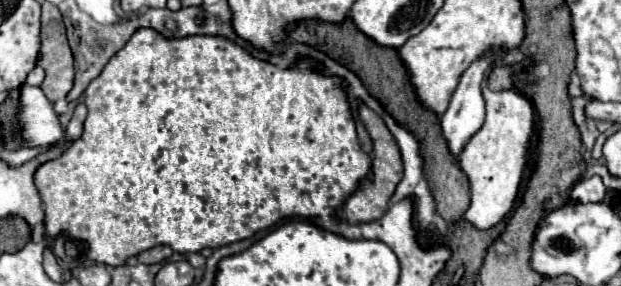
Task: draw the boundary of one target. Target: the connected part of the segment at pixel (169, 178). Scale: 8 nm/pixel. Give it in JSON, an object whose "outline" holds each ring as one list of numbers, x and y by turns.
{"outline":[[139,29,127,41,127,45,117,51,101,75,93,79,85,91,87,119,83,125,83,135,55,161,45,163,35,173,35,183,41,193,41,201,45,203,45,231,51,239,59,233,67,233,75,241,87,243,87,259,101,265,119,265,137,253,167,245,177,253,195,253,205,247,223,247,247,237,253,237,257,231,269,229,277,225,285,217,333,217,335,209,355,191,355,183,367,175,367,167,371,167,369,155,365,155,359,147,355,121,349,111,347,95,339,87,339,77,325,77,321,67,309,59,303,59,295,69,279,69,267,61,251,57,245,49,231,43,225,37,209,37,209,35,193,35,185,39,163,37,151,29]]}

